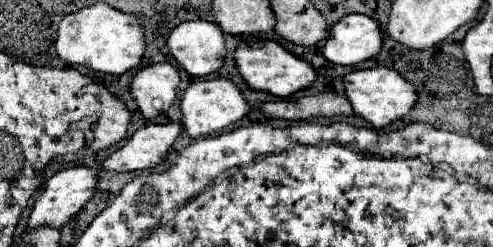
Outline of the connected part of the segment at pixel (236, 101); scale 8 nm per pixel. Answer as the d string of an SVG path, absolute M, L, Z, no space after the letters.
M212 79L212 81L194 81L190 87L184 91L182 103L182 121L186 127L186 133L196 139L196 137L208 137L236 121L240 121L248 111L250 105L244 97L244 93L238 89L238 85L230 79Z

